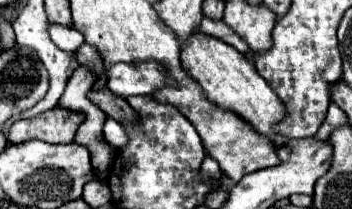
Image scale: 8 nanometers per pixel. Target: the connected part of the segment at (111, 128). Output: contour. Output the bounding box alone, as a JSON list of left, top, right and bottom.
[104,118,126,148]

